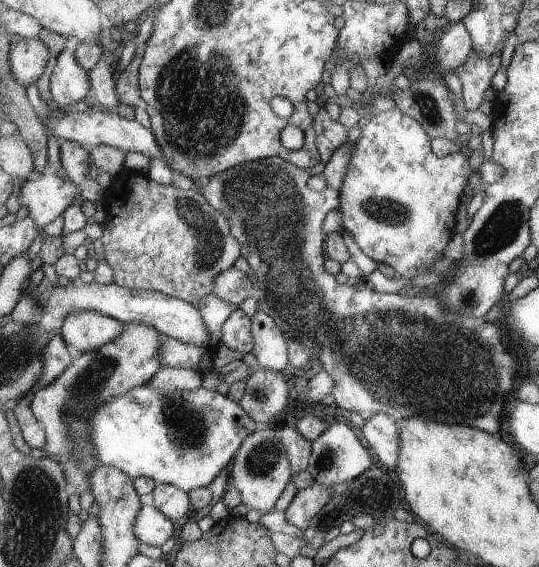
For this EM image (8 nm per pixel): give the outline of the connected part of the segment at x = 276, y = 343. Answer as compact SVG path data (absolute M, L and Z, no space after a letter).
M258 310L251 322L257 368L290 373L288 338L275 319Z

